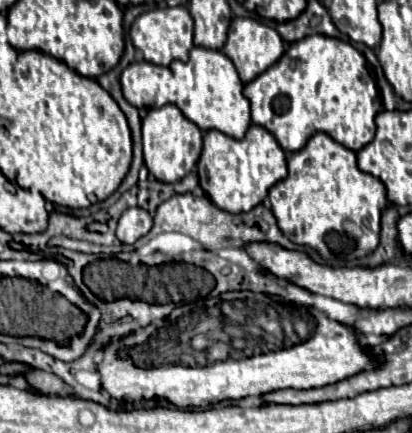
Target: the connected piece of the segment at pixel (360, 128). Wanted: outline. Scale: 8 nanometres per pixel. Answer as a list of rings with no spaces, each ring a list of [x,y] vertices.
[[[307,36],[291,44],[271,68],[245,86],[253,124],[269,130],[287,152],[301,150],[317,132],[325,132],[341,146],[359,152],[375,138],[375,116],[381,110],[377,86],[361,82],[365,72],[367,60],[349,42]]]

